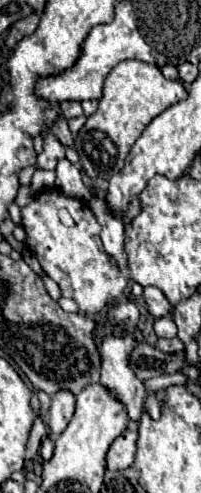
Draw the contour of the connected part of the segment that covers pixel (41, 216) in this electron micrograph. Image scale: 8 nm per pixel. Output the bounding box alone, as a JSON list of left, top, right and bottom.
[21,189,127,315]

